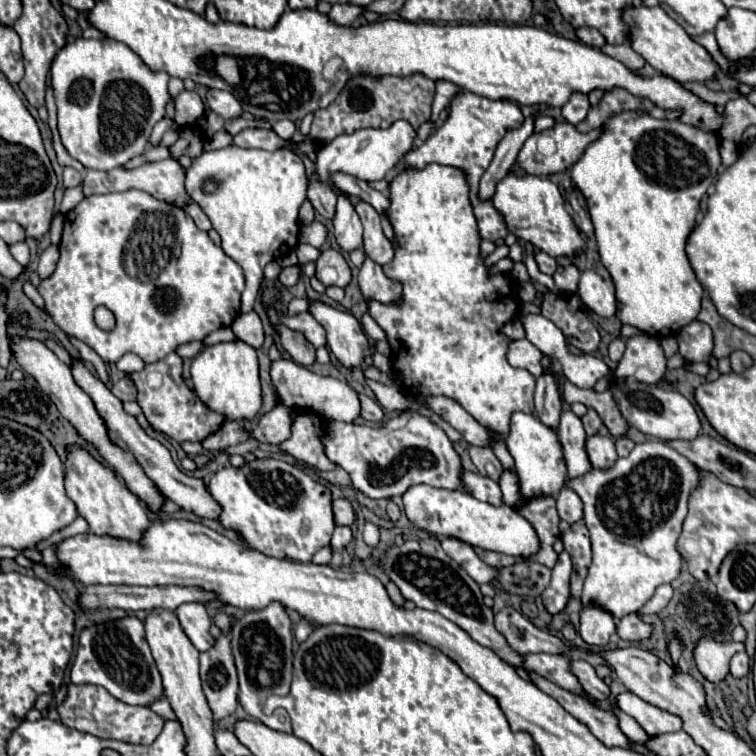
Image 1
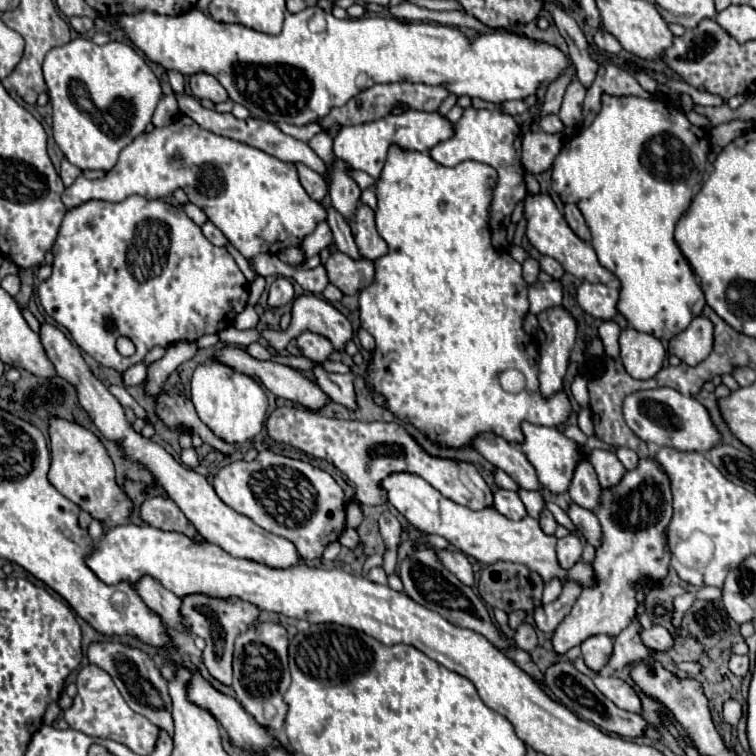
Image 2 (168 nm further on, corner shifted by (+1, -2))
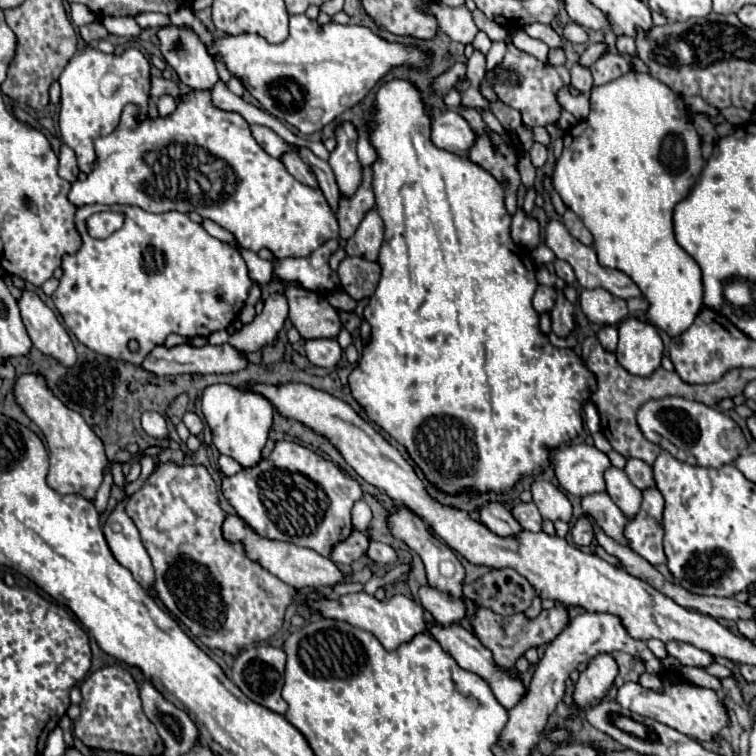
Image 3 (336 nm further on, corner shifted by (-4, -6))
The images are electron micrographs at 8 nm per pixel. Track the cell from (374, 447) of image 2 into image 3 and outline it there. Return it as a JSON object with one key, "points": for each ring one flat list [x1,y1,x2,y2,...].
{"points":[[488,502,488,504,480,506,478,514,480,514,480,522,498,536,512,536,522,530,520,524,508,512,508,508,502,506,500,502]]}

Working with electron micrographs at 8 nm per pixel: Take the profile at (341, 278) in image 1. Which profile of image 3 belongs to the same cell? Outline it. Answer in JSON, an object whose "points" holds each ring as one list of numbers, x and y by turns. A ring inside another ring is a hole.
{"points":[[344,258,338,266,340,288,348,292,354,300,362,300,374,294,378,280,380,280,380,266,378,262,368,262,368,278,366,278,366,260,364,258],[368,286,368,290,366,290]]}

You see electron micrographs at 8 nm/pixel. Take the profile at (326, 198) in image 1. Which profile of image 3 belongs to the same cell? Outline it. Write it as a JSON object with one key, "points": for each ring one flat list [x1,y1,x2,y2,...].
{"points":[[284,154,282,156,282,162,286,166,286,170,300,182,304,182,306,186,312,186,312,188,318,188,318,182,316,182,316,176,312,174,310,166,298,156,298,154]]}

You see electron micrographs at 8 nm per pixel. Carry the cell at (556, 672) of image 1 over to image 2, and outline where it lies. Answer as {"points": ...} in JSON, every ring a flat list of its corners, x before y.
{"points":[[563,660,563,662,555,662,549,666,547,674,545,674,545,682,547,686,551,688,551,692,555,694,555,698,565,704,571,712,575,712,581,720,587,720,591,724,595,724,597,728,605,730,605,732,611,732,611,734,617,734,621,738,639,738,647,732,647,722,643,720,641,714,633,714,633,712,627,712,627,710,621,710,617,708,607,696,603,696,593,680,585,674,581,674,579,670,575,670,575,666,569,662,569,660]]}

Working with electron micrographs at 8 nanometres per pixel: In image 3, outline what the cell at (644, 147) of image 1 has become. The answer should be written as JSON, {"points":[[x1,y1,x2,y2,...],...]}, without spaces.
{"points":[[628,72,618,80,592,88,590,116,578,122,563,135,564,148,556,162,552,184,562,202,580,216,590,232,594,232,594,248,598,262,628,274,648,302,646,322,664,330,668,336,682,334,692,326,702,308,702,276,690,254,686,254,674,238,672,206,688,196,698,182,704,158,700,136,690,120,688,108,680,94,672,92,650,74]]}

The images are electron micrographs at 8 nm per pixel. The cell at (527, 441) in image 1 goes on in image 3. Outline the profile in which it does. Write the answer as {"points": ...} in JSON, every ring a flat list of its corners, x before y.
{"points":[[570,444,554,448,550,452,550,462,560,486,574,496,588,496,594,492,604,492,604,470,610,460,604,452,588,444]]}

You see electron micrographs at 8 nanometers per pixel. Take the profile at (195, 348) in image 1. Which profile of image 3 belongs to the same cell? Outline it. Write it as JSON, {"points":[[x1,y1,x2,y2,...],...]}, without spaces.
{"points":[[272,292,264,300,264,310,254,318,252,324,242,326,240,332,228,334,226,330,214,332,208,336,208,344,220,346,224,342,232,344,238,352,254,352,266,344,272,344,276,340,276,334,284,326,284,320,288,318,288,300,282,292]]}

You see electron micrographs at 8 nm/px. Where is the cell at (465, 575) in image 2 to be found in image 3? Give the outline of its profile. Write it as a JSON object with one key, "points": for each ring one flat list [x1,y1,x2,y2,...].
{"points":[[398,506,398,510,388,516,388,524,390,524,390,530,396,538,400,538,402,542,408,544,408,548,412,548,414,552,420,554,424,566,426,566,426,576,428,576,428,584,434,586,434,588,440,588,440,590,446,590,450,592,454,598,458,598,464,590,464,578,466,578,466,570,464,566,460,564,460,560,456,558,454,550,450,546,446,546,440,538,436,538,430,528,424,524,422,518,418,518,416,514,412,514,410,510,406,510,404,506]]}

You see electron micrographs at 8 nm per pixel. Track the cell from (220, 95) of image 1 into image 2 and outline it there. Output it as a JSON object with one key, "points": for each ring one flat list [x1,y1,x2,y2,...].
{"points":[[195,72,189,76,189,90,195,98,209,98,211,102,219,104,227,100,225,88,219,84,219,80,207,72]]}

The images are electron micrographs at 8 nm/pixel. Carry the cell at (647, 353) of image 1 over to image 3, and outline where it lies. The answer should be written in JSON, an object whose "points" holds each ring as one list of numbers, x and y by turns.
{"points":[[626,318,620,326,616,358,630,374,648,376,660,368,664,344,656,328,636,318]]}

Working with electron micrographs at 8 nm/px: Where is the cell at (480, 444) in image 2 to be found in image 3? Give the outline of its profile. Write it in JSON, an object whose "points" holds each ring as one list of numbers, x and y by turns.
{"points":[[534,480,530,490,532,490,532,500,538,506,542,518,548,518,552,522,554,520,570,522,572,506,570,506,570,500,566,498,566,494,560,488,552,486,546,480]]}

